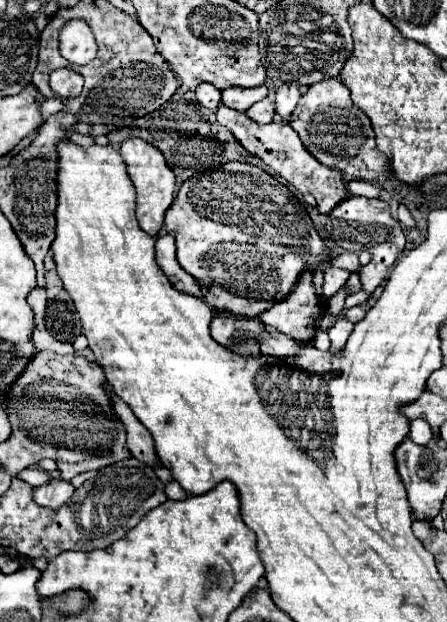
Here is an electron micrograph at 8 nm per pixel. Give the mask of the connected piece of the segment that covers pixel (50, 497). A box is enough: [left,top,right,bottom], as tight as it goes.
[33,479,75,509]

